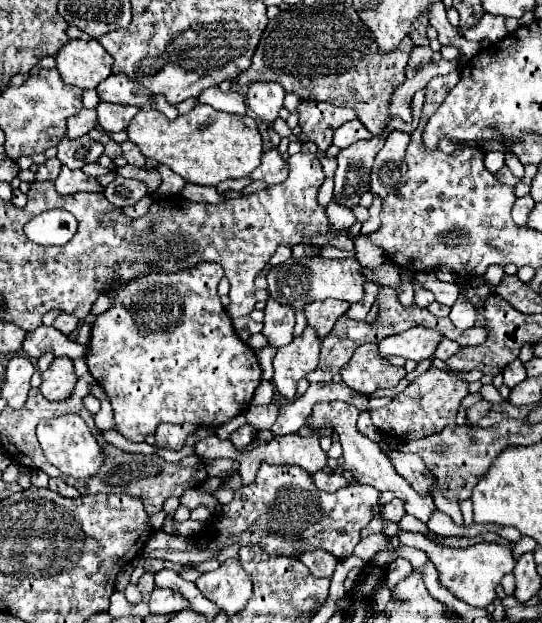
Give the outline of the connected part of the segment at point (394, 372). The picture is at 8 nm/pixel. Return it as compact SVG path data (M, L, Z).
M364 344L354 352L350 362L342 366L340 374L348 388L370 396L378 388L394 388L400 378L406 376L406 370L382 360L378 354L378 344Z

